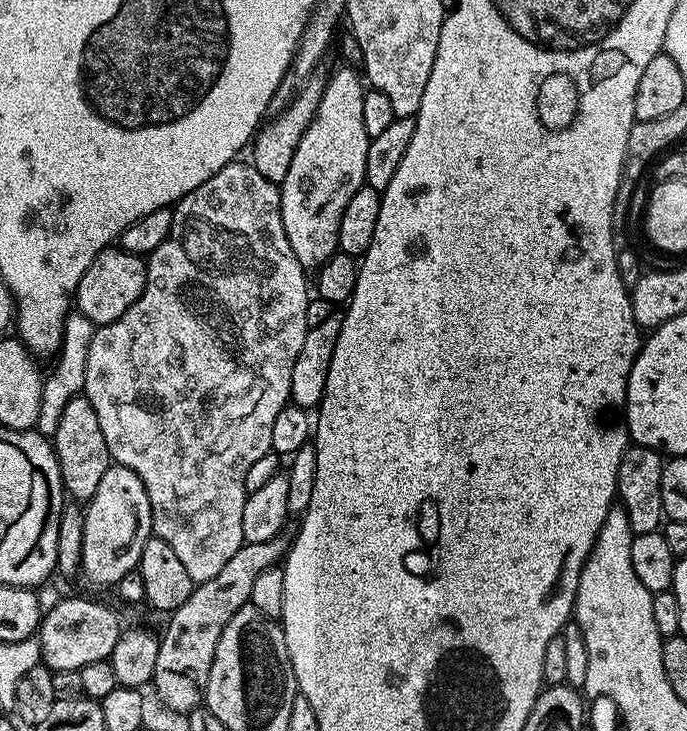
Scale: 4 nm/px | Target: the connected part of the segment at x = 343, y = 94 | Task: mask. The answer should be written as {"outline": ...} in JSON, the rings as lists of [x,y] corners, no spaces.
{"outline":[[[340,66],[332,77],[327,77],[316,117],[310,122],[306,134],[302,134],[302,142],[298,142],[298,150],[294,150],[294,162],[290,162],[284,183],[279,185],[282,226],[286,230],[286,238],[290,238],[294,258],[298,258],[306,270],[322,267],[338,251],[338,222],[342,222],[342,210],[346,210],[346,202],[354,198],[356,191],[365,187],[366,150],[370,139],[366,126],[362,126],[365,91],[365,81],[355,67]]]}

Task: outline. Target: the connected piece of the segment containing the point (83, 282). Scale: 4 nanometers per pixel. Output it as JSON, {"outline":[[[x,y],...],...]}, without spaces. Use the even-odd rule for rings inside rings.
{"outline":[[[119,246],[104,248],[96,255],[94,262],[86,266],[86,274],[82,274],[78,282],[74,297],[75,311],[81,312],[95,326],[109,324],[122,318],[122,314],[126,314],[126,310],[130,310],[134,302],[138,302],[146,286],[147,273],[145,257],[125,252]]]}

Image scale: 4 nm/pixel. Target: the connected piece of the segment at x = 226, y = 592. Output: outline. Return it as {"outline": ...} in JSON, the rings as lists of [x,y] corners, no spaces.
{"outline":[[[277,538],[257,544],[244,543],[238,554],[234,554],[234,558],[230,558],[230,562],[222,566],[222,570],[218,570],[214,578],[206,578],[206,582],[195,585],[190,598],[186,598],[186,602],[182,602],[182,606],[178,606],[178,610],[174,610],[167,617],[168,625],[164,628],[164,636],[159,637],[158,663],[154,666],[150,688],[151,691],[156,691],[157,698],[170,711],[187,714],[204,704],[204,691],[210,678],[210,666],[214,662],[214,650],[218,650],[218,638],[222,630],[226,630],[226,622],[230,622],[230,618],[234,618],[234,614],[238,614],[238,610],[242,610],[242,606],[249,603],[250,590],[254,590],[254,581],[258,574],[281,563],[286,552],[286,544],[282,541],[283,539]]]}

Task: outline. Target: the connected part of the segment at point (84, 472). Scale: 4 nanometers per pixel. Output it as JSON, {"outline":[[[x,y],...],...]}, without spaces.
{"outline":[[[83,394],[70,398],[66,403],[58,421],[54,447],[65,493],[73,501],[88,501],[94,490],[98,490],[98,482],[102,482],[102,474],[106,474],[110,457],[106,438],[102,438],[102,426],[98,426],[98,414],[94,414],[94,406],[90,406]]]}

